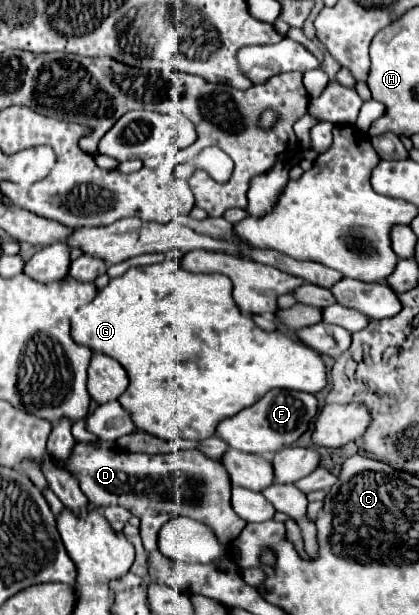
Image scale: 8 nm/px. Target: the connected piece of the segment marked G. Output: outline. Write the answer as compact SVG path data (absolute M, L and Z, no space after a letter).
M165 260L113 278L93 302L73 314L73 340L93 352L113 356L127 370L129 386L117 402L129 412L135 428L169 442L205 440L215 434L221 420L253 406L273 388L317 394L327 386L327 370L319 352L281 332L261 330L235 308L231 292L233 284L223 274L191 274L177 262Z

